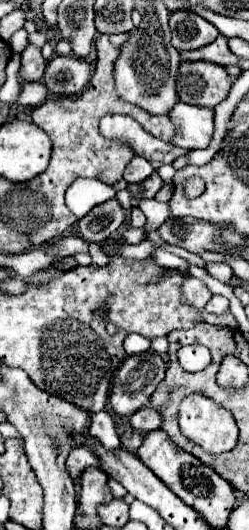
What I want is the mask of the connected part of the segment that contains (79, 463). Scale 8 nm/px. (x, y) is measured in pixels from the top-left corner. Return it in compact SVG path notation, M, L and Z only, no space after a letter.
M77 447L75 451L71 451L71 455L67 459L67 469L71 471L71 477L73 479L77 475L81 475L81 471L90 465L95 465L95 467L102 469L97 453L95 451L89 451L89 447Z

